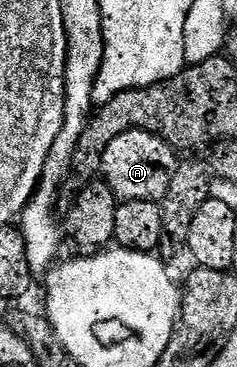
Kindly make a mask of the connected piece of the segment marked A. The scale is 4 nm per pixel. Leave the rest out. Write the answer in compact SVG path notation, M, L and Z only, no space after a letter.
M128 131L119 133L111 145L107 145L107 153L103 153L100 174L103 181L117 194L118 200L160 201L171 186L171 177L175 177L175 169L179 162L178 152L169 143L155 138L146 131Z

